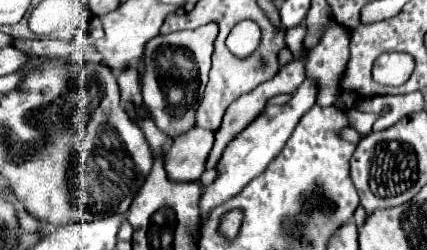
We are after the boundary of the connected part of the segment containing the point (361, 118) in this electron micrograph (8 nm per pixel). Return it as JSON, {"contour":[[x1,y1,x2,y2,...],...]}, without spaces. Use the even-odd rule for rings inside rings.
{"contour":[[350,109,348,111,348,117,350,117,350,125,354,129,358,129,362,135,368,135,372,129,372,121,374,121,374,115,368,115,368,113,360,113,358,109]]}

